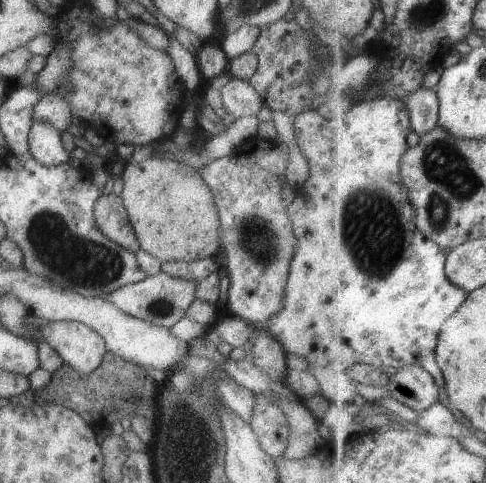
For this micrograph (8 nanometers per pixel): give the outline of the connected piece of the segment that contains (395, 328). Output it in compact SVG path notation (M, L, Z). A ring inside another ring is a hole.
M390 96L362 101L343 116L323 117L314 110L307 109L292 117L295 144L301 156L307 161L308 177L303 187L296 191L297 196L294 201L286 207L291 221L292 233L295 237L296 249L289 265L288 279L283 289L281 310L269 317L264 327L282 346L285 355L292 353L303 357L308 364L336 370L347 370L347 367L356 363L369 364L377 368L394 367L396 370L409 367L409 365L418 365L421 369L432 373L440 387L443 387L445 377L443 377L443 371L441 371L441 367L437 363L437 355L435 355L439 331L441 331L444 321L447 321L465 303L469 293L449 281L445 271L448 251L419 231L413 219L399 219L407 205L397 205L397 203L410 201L410 192L402 186L400 170L405 151L410 147L408 138L412 130L412 119L403 101Z

